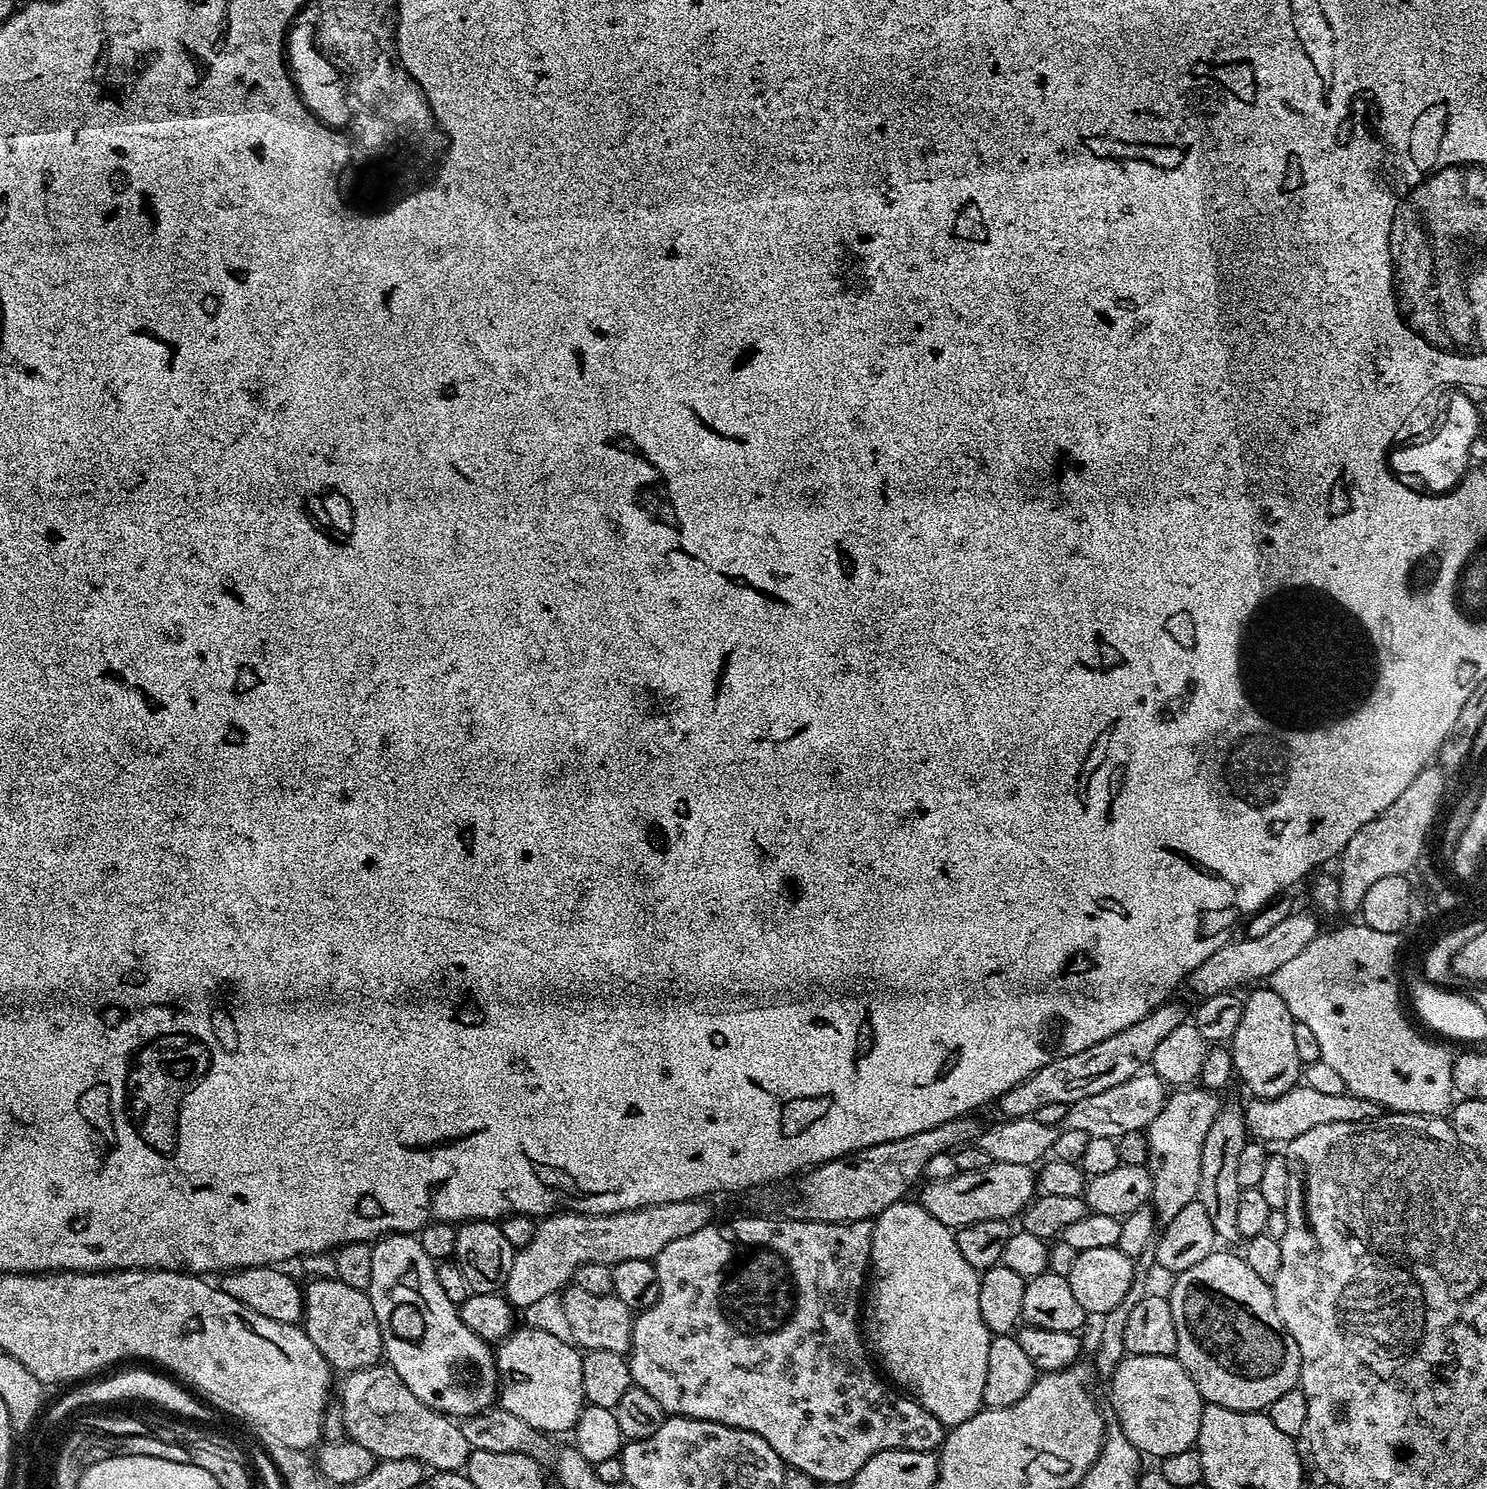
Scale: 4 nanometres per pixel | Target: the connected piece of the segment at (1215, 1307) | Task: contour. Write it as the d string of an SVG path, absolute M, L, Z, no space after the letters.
M1213 1250L1198 1266L1179 1273L1173 1279L1176 1281L1172 1293L1167 1293L1174 1314L1174 1330L1178 1330L1175 1357L1190 1374L1201 1400L1235 1412L1264 1412L1270 1402L1299 1385L1300 1351L1286 1326L1282 1326L1282 1318L1278 1318L1269 1281L1258 1278L1246 1266L1243 1255L1220 1251Z

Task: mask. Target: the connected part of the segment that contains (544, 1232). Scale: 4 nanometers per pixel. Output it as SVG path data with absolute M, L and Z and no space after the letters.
M701 1198L673 1204L652 1204L648 1208L635 1208L629 1212L611 1212L605 1216L560 1210L551 1216L543 1217L536 1225L534 1242L530 1242L530 1246L519 1249L515 1253L509 1277L506 1278L502 1289L503 1295L513 1309L525 1310L535 1301L557 1295L571 1281L574 1270L578 1270L578 1266L586 1262L613 1265L618 1262L630 1262L630 1258L655 1261L656 1256L662 1254L666 1246L670 1246L670 1242L678 1242L678 1238L698 1234L698 1230L702 1230L707 1224L717 1219L712 1203L711 1199Z

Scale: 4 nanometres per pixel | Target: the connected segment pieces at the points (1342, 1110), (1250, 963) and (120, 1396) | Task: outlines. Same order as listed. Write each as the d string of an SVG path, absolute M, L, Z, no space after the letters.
M1303 1086L1291 1088L1273 1100L1249 1099L1244 1108L1244 1120L1248 1123L1248 1131L1257 1141L1281 1140L1287 1142L1298 1138L1298 1134L1306 1134L1306 1130L1314 1130L1314 1126L1324 1126L1326 1122L1354 1122L1363 1124L1365 1120L1376 1120L1382 1114L1379 1104L1363 1100L1349 1094L1322 1094L1319 1090L1310 1090Z
M1292 911L1286 918L1282 918L1282 922L1278 922L1278 926L1270 929L1270 934L1262 934L1262 938L1239 938L1233 944L1221 943L1219 950L1192 972L1189 985L1192 984L1198 996L1203 998L1239 989L1239 984L1252 986L1257 982L1267 981L1274 970L1279 970L1285 962L1292 961L1305 946L1314 942L1318 934L1317 917L1311 911L1308 912Z
M126 1370L120 1372L110 1378L94 1382L90 1380L64 1395L52 1408L47 1409L46 1417L50 1424L54 1423L56 1418L64 1416L66 1413L77 1413L80 1408L86 1408L94 1404L110 1404L112 1402L120 1402L122 1400L138 1400L140 1402L148 1402L151 1407L176 1414L188 1420L198 1420L204 1422L214 1416L214 1410L211 1405L205 1401L199 1400L187 1387L178 1383L175 1379L150 1370Z

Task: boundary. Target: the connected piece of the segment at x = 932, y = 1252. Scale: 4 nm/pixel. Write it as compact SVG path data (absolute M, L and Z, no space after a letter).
M907 1199L898 1201L894 1206L886 1206L882 1214L876 1217L872 1225L872 1258L870 1261L870 1287L862 1304L862 1335L870 1349L871 1355L878 1361L885 1373L889 1372L891 1383L899 1386L905 1393L911 1394L923 1408L934 1418L938 1418L945 1426L955 1426L966 1422L984 1404L984 1387L986 1386L986 1366L990 1362L990 1342L993 1335L986 1322L982 1322L982 1310L978 1310L978 1290L981 1273L966 1258L962 1258L962 1250L958 1250L953 1229L948 1228L938 1218L934 1218L918 1202L908 1204Z

